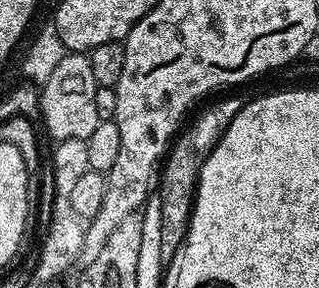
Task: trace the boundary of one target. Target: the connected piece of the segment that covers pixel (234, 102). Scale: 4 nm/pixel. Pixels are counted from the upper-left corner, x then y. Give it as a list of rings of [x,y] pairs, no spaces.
[[[227,96],[224,100],[209,105],[191,125],[188,123],[176,135],[161,165],[161,171],[157,176],[157,192],[161,196],[161,262],[164,266],[173,262],[177,250],[187,238],[191,212],[195,208],[195,194],[199,191],[201,170],[209,154],[213,154],[217,142],[233,122],[233,118],[237,118],[237,114],[243,109],[244,103],[244,97]]]

